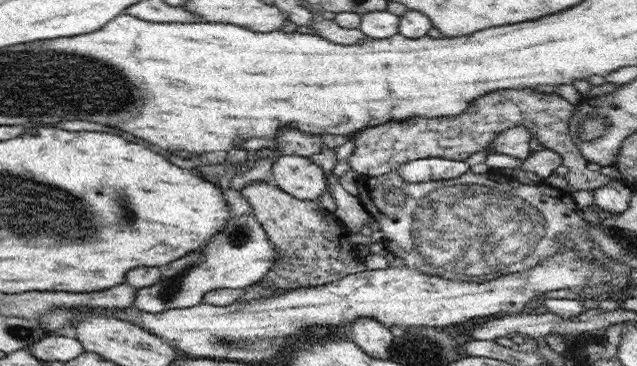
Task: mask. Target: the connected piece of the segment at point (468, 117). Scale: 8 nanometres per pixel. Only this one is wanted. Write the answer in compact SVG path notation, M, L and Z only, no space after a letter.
M529 87L497 89L471 101L471 106L457 116L391 119L391 122L385 124L365 127L365 130L360 130L352 137L355 149L347 163L360 176L376 177L397 171L399 166L419 158L439 157L465 161L471 154L486 150L501 131L523 126L529 129L531 138L536 136L545 148L557 151L563 156L562 165L569 168L564 178L569 182L570 192L581 195L581 192L594 191L615 178L587 168L588 160L569 136L569 118L573 111L575 105L557 93L540 92Z

